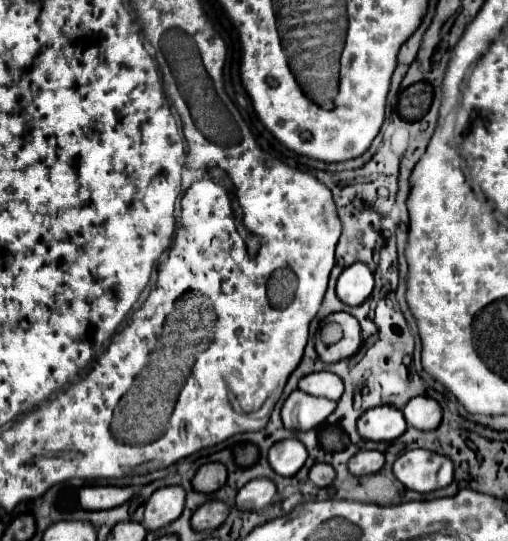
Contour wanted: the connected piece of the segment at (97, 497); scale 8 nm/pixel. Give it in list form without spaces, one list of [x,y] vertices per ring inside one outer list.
[[[82,487],[80,507],[88,511],[108,511],[132,497],[132,487]]]

